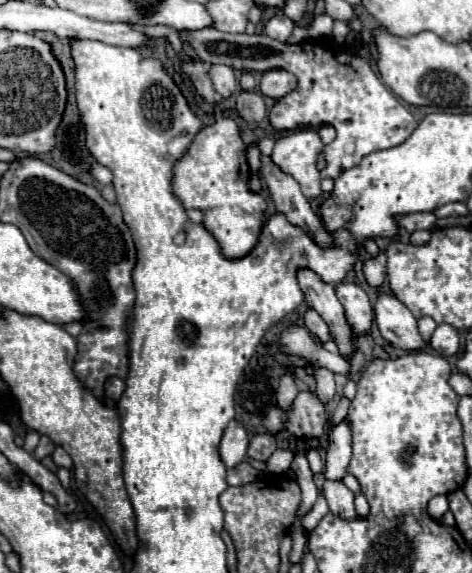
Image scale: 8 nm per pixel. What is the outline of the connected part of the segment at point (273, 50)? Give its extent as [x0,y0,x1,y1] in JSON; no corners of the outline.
[179,28,417,178]

